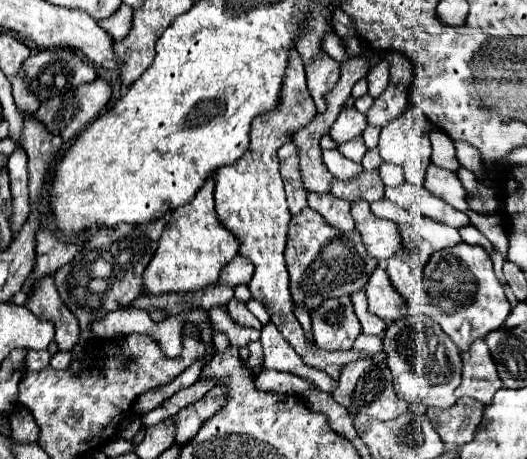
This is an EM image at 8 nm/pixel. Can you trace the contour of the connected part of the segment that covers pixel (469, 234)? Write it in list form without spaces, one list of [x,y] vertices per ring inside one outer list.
[[[464,227],[464,229],[460,229],[460,235],[462,235],[462,239],[464,239],[464,243],[468,243],[468,245],[480,245],[480,247],[484,247],[486,249],[486,253],[490,255],[492,251],[494,251],[494,247],[490,245],[490,241],[476,229],[476,227]]]

